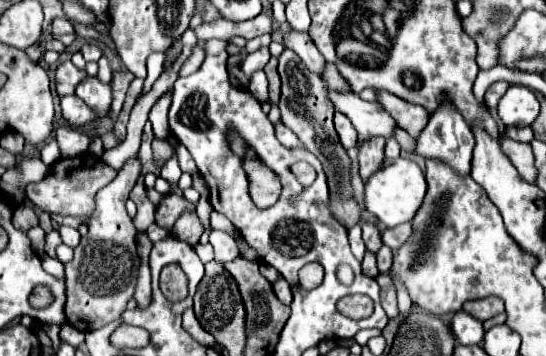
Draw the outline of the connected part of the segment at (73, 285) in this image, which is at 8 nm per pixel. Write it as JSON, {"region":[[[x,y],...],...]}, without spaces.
{"region":[[[138,156],[124,162],[118,176],[96,194],[96,210],[90,216],[90,230],[82,242],[74,248],[74,258],[64,264],[66,270],[66,320],[80,332],[98,330],[114,320],[120,320],[128,300],[134,294],[138,276],[138,254],[136,254],[136,228],[124,208],[138,176],[142,162]]]}

